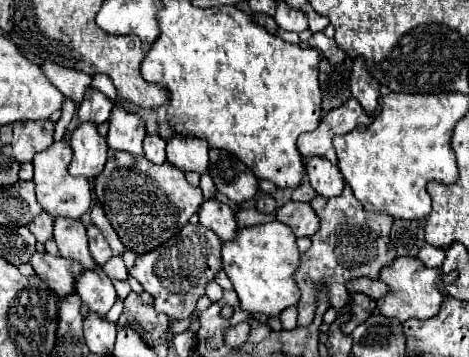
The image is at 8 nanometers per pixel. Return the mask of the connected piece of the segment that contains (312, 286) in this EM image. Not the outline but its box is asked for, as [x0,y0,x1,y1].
[294,184,396,326]

